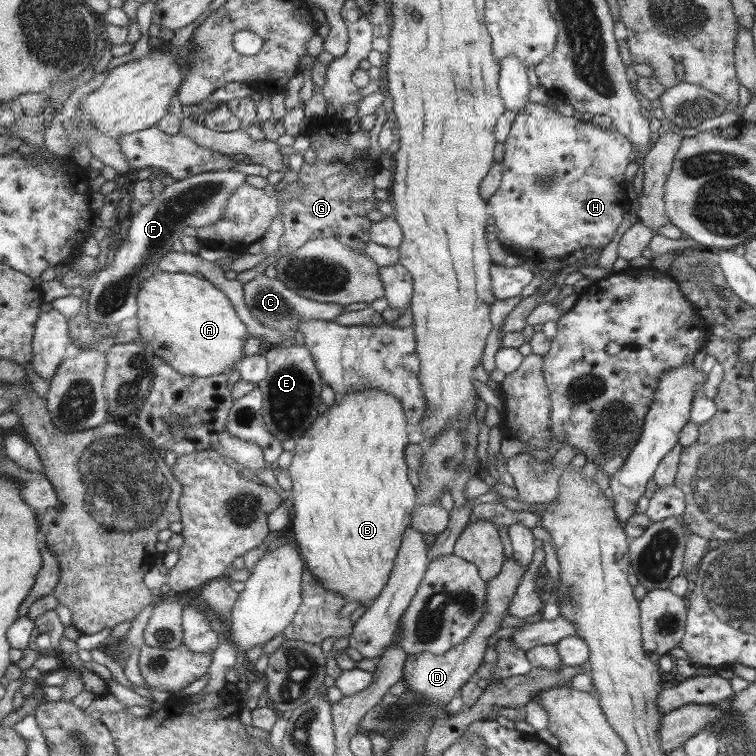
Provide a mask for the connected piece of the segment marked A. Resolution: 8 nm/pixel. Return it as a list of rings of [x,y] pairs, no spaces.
[[[160,271],[145,278],[137,294],[137,335],[141,343],[152,347],[153,354],[183,377],[211,378],[228,373],[243,358],[243,345],[249,336],[230,299],[214,283],[189,273]]]

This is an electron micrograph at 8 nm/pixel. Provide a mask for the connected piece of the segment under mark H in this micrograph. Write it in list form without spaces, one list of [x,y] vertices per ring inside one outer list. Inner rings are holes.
[[[528,103],[526,109],[516,114],[505,138],[500,184],[487,199],[493,218],[490,230],[502,248],[516,256],[541,262],[544,258],[565,257],[587,246],[602,250],[629,208],[629,200],[623,192],[623,172],[627,154],[631,154],[627,139],[613,126],[601,130],[579,117],[561,116],[549,104]]]

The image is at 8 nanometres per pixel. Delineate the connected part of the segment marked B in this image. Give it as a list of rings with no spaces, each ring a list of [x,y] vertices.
[[[363,389],[345,395],[336,395],[333,405],[321,414],[315,417],[315,421],[311,423],[311,427],[298,438],[295,442],[294,456],[289,463],[289,478],[291,479],[292,488],[290,491],[289,500],[292,503],[293,514],[291,520],[291,532],[293,539],[297,542],[298,550],[302,556],[304,564],[309,569],[309,573],[317,577],[318,582],[331,592],[337,592],[340,598],[346,600],[346,603],[351,601],[359,601],[359,605],[368,607],[371,604],[371,599],[377,598],[389,581],[391,569],[394,568],[395,557],[398,556],[399,546],[402,544],[403,534],[406,533],[409,526],[409,514],[414,511],[415,492],[413,486],[407,480],[406,460],[403,460],[403,448],[407,445],[407,434],[405,434],[406,416],[403,416],[403,408],[399,399],[395,399],[393,395],[381,391],[381,389]]]

